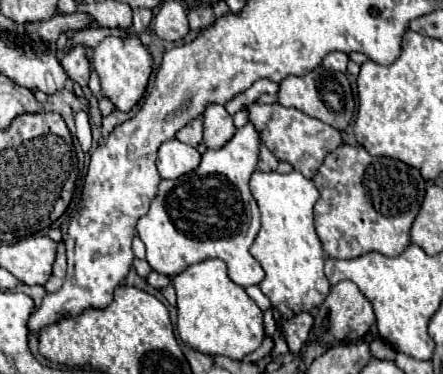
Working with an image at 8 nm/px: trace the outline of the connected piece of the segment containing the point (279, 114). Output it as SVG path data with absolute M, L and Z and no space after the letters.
M279 103L249 105L249 119L255 123L255 129L259 131L261 141L269 147L269 151L273 155L277 155L279 161L287 161L295 171L303 173L307 179L311 179L317 173L323 159L331 151L335 151L335 147L343 145L343 137L341 137L339 129L335 129L319 119L313 119L313 117L301 113L299 109L283 107Z

